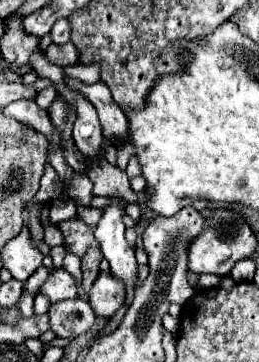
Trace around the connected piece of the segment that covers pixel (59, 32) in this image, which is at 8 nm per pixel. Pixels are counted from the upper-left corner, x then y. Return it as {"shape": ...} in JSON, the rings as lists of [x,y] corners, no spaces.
{"shape":[[[67,18],[57,20],[57,24],[51,30],[51,36],[53,36],[55,44],[67,44],[69,36],[71,36],[71,24],[69,24],[69,20]]]}

